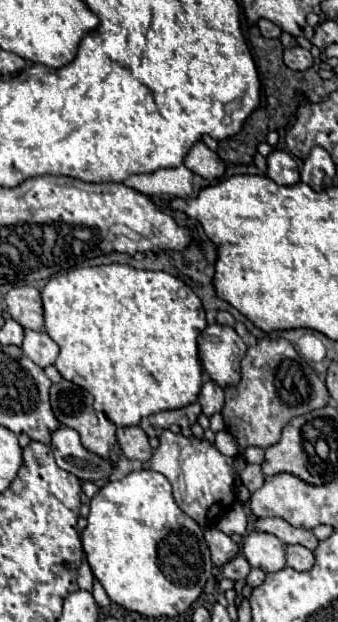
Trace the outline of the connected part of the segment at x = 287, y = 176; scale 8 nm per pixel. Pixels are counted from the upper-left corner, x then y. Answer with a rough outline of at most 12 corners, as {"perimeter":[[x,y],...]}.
{"perimeter":[[288,152],[268,154],[268,172],[276,184],[300,182],[298,164]]}

